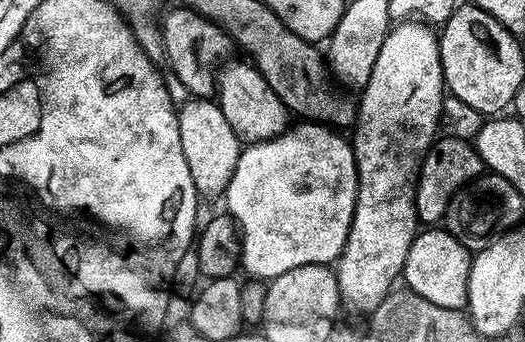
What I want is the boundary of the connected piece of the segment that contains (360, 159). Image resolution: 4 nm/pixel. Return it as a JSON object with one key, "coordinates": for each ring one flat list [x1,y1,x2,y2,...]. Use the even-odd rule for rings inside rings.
{"coordinates":[[419,20,396,23,382,43,369,82,361,90,353,130,355,134,351,136,358,170,358,200,354,208,349,238,345,242,335,268,335,277,339,283,339,298,346,311,348,308,351,312,364,312,364,314,374,312,375,307,384,300,387,293,392,291,396,281,402,277,409,246,414,242,419,230,415,184,423,155,434,144,439,130,439,118,445,93,446,84,436,31,428,23]]}

